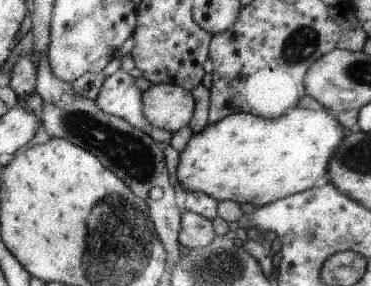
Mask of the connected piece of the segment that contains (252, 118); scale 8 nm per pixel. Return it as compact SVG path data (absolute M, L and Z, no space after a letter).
M293 108L284 116L269 119L252 113L231 114L219 123L209 124L202 132L193 133L181 151L176 178L186 192L199 192L217 201L248 202L263 207L274 201L304 192L314 187L316 178L327 177L332 155L350 132L332 112Z

